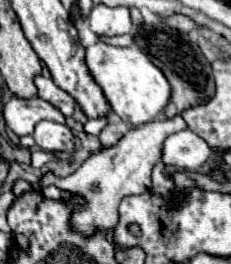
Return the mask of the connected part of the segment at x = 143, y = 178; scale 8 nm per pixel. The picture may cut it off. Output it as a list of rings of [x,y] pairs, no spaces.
[[[177,114],[173,118],[159,116],[153,122],[131,128],[115,146],[103,148],[97,154],[91,154],[71,176],[57,178],[53,174],[45,174],[45,184],[55,184],[61,190],[77,192],[87,198],[87,206],[73,206],[73,228],[83,234],[93,234],[101,230],[113,230],[119,222],[119,202],[131,194],[143,194],[151,190],[151,170],[163,156],[163,142],[169,134],[187,128],[185,120]]]

